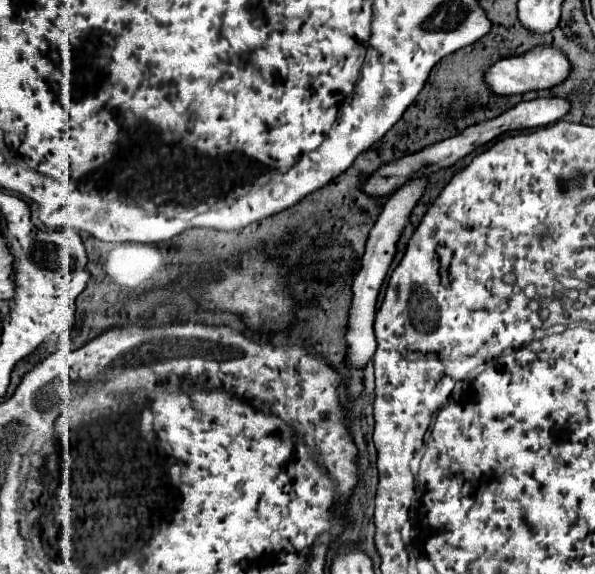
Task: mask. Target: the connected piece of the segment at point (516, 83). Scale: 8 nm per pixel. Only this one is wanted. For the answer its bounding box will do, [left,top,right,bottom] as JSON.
[484,46,570,96]

